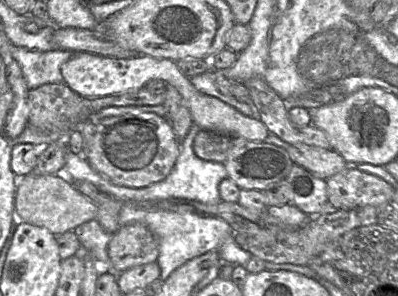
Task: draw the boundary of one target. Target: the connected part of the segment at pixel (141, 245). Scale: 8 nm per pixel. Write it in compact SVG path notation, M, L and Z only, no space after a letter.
M141 223L120 226L108 244L108 256L120 274L127 269L156 262L158 242L152 232Z

